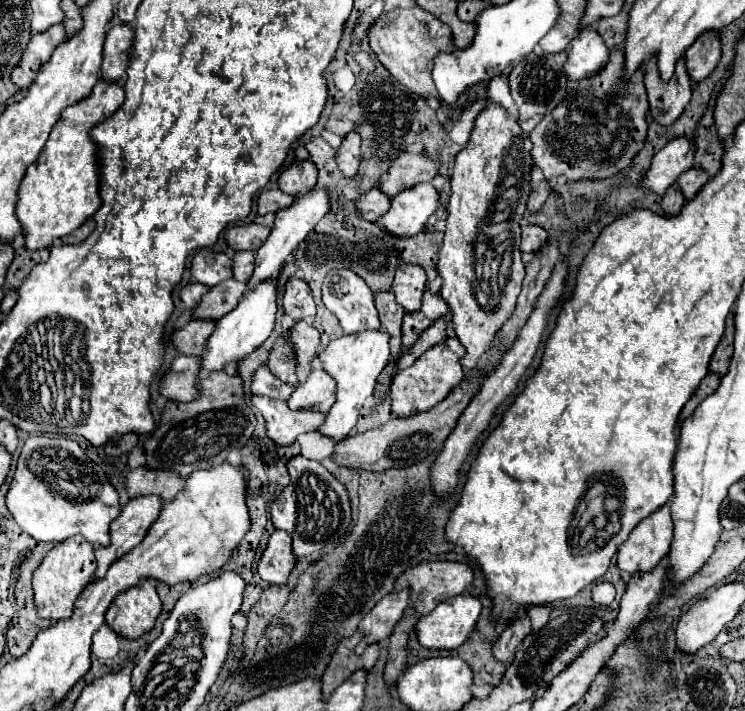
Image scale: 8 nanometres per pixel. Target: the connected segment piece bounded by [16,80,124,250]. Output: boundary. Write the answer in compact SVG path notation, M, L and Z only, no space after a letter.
M98 80L92 94L84 102L78 102L62 112L38 160L28 166L18 190L16 216L22 222L24 246L28 250L52 246L56 238L68 236L80 228L102 206L98 146L92 140L90 130L110 118L122 102L124 88L120 82Z

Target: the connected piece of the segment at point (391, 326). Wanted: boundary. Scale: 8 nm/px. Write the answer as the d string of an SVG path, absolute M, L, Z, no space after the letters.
M378 292L376 294L376 308L380 314L380 322L382 328L390 334L390 336L400 336L400 326L402 326L402 318L404 318L404 308L398 306L398 302L394 300L392 292Z

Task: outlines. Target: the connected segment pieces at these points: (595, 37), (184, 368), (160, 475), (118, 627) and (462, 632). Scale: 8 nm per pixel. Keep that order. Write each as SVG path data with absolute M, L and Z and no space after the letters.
M582 28L580 34L570 42L564 74L570 82L584 80L604 70L606 62L608 62L608 48L602 36L590 28Z
M178 356L172 364L172 370L160 384L162 396L180 402L192 402L200 394L200 368L202 362L198 356Z
M140 466L126 476L126 490L130 498L142 496L142 494L158 494L164 500L172 500L180 490L184 490L186 480L174 472L164 470L152 470L146 466Z
M140 582L134 590L120 594L106 612L106 624L128 640L148 634L162 612L162 602L152 582Z
M470 594L448 598L440 602L440 606L432 610L432 614L426 614L418 620L416 624L418 642L424 648L454 650L470 638L470 634L476 628L480 612L482 612L480 600Z

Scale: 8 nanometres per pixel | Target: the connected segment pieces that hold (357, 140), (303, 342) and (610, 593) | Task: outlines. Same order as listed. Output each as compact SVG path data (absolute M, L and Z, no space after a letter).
M350 132L344 138L344 144L340 146L340 150L336 152L338 168L348 178L352 178L358 172L358 166L360 166L360 146L362 146L362 138L356 132Z
M298 322L292 328L290 340L294 344L296 358L298 358L298 382L304 384L312 372L310 362L316 358L316 352L320 346L320 334L316 332L314 326L310 326L306 322Z
M598 582L592 588L592 600L596 606L608 606L614 600L614 586L608 582Z

